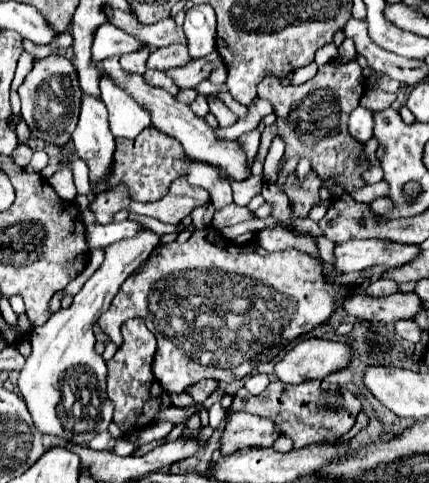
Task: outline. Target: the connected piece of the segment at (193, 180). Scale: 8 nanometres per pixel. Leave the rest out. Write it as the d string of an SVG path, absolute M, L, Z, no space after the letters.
M185 156L185 158L189 162L189 166L187 166L183 178L191 186L199 186L199 188L207 190L209 192L209 198L211 198L211 204L217 210L233 202L231 184L229 184L229 178L223 172L219 172L215 166L207 164L207 162L193 160L191 156Z

